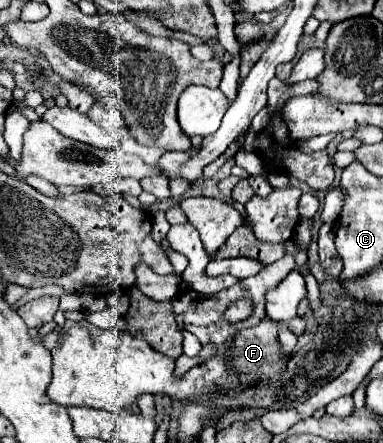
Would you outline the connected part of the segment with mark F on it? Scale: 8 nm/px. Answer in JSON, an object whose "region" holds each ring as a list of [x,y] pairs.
{"region":[[[264,317],[260,325],[242,329],[234,335],[232,347],[222,357],[194,365],[184,375],[176,375],[176,361],[154,351],[144,339],[136,339],[120,329],[98,329],[86,320],[67,321],[59,333],[58,345],[52,349],[52,383],[48,397],[66,407],[92,407],[120,413],[136,407],[136,399],[144,393],[174,397],[182,403],[196,401],[204,395],[220,391],[220,387],[236,389],[256,381],[268,383],[286,371],[286,353],[278,339],[278,323]]]}

